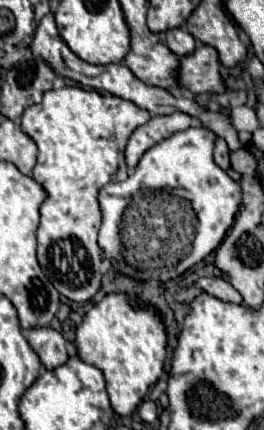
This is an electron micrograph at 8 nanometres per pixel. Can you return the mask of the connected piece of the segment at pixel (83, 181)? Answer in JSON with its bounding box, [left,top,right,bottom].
[21,86,149,302]

